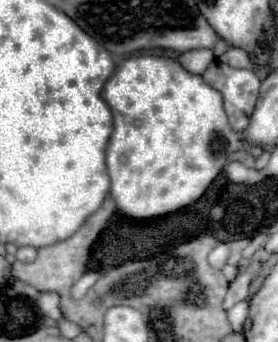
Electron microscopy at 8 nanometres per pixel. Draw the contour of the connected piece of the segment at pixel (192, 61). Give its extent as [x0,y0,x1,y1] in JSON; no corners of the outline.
[176,49,214,75]

